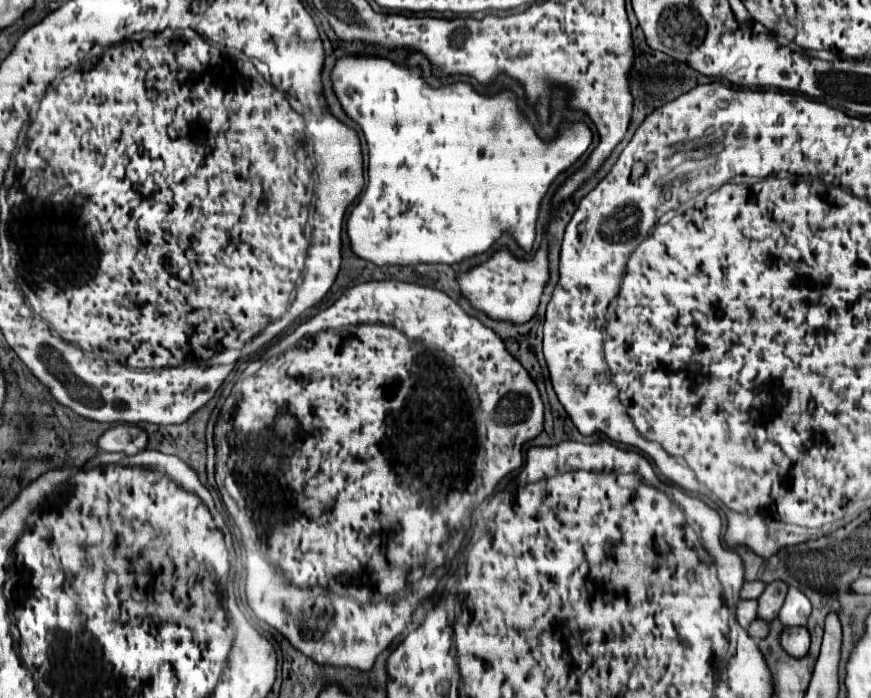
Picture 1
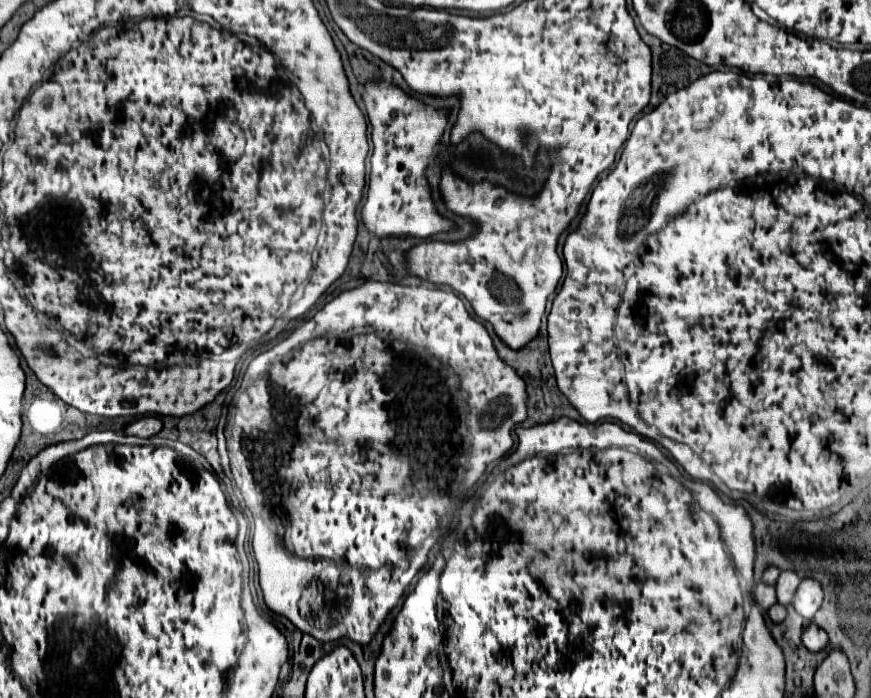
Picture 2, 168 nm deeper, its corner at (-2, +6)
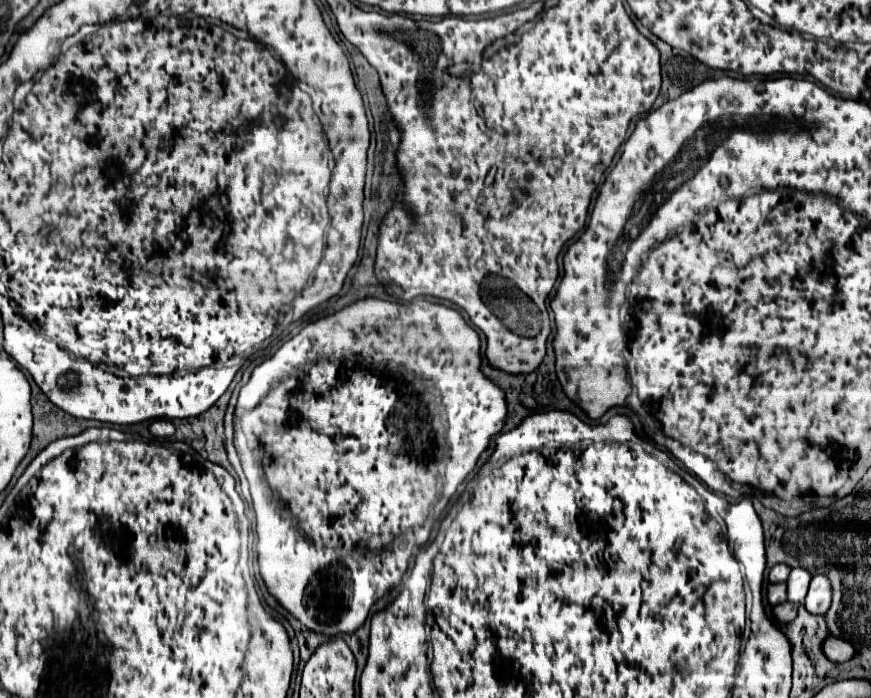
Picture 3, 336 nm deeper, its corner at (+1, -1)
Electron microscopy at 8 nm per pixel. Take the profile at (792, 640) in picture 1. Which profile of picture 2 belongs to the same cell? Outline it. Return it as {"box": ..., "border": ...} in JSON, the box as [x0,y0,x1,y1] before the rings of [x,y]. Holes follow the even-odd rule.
{"box":[802,622,828,652],"border":[[[814,622],[808,626],[808,630],[804,630],[802,640],[804,640],[806,648],[812,648],[812,652],[818,652],[828,646],[828,634],[820,626],[816,626]]]}

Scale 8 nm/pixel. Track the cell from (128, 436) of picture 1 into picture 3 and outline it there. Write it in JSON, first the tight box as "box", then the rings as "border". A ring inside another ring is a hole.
{"box":[149,421,175,437],"border":[[[155,421],[149,425],[149,433],[155,437],[171,437],[175,433],[175,427],[171,421]]]}

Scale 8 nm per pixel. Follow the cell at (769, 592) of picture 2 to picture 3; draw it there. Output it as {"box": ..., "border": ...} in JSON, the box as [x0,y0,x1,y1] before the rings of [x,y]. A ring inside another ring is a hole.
{"box":[767,583,785,607],"border":[[[775,583],[775,585],[769,585],[767,587],[767,603],[773,607],[773,605],[779,605],[785,601],[785,583]]]}

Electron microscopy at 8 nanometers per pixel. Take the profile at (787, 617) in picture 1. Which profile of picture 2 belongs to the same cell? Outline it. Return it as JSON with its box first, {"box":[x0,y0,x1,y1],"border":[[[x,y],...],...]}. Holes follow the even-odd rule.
{"box":[792,578,824,620],"border":[[[804,578],[792,604],[800,616],[804,616],[806,620],[812,620],[818,608],[822,606],[822,600],[824,600],[822,584],[816,578]]]}

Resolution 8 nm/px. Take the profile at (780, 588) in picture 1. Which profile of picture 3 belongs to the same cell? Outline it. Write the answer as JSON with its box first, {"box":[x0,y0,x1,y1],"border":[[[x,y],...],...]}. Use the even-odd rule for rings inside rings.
{"box":[785,567,811,605],"border":[[[801,567],[793,569],[789,573],[789,579],[785,581],[785,585],[787,585],[787,601],[795,603],[795,605],[801,605],[805,595],[807,595],[809,581],[811,581],[811,573],[807,569],[801,569]]]}

